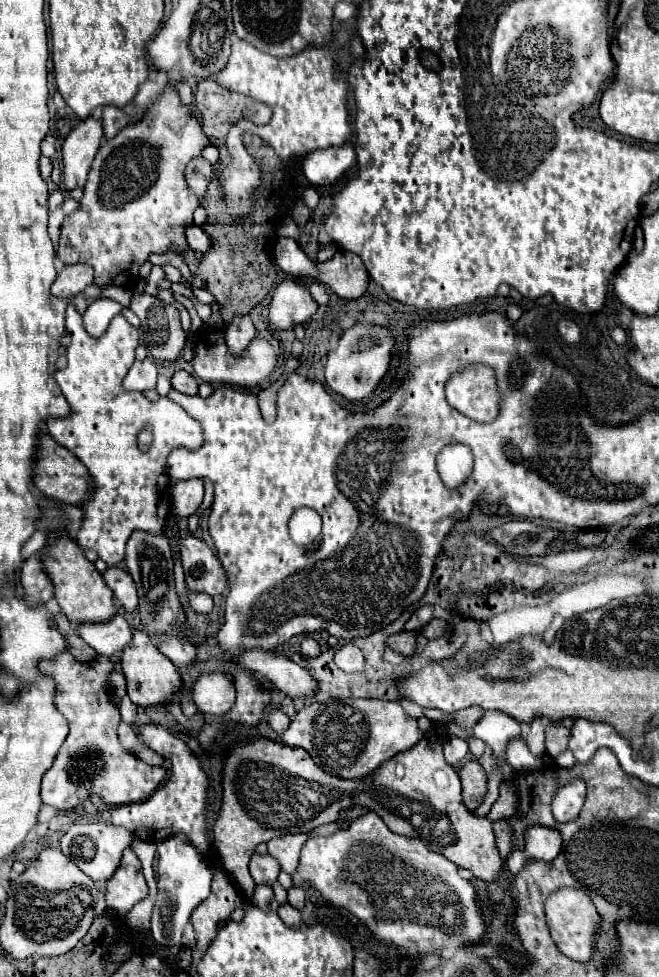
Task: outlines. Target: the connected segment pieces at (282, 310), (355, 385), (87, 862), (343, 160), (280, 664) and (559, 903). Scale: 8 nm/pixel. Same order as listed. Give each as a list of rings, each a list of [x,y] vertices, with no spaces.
[[[283,281],[277,285],[273,293],[273,301],[269,307],[269,321],[277,329],[291,329],[297,323],[309,321],[317,311],[317,301],[311,297],[309,289],[295,283]]]
[[[357,323],[349,327],[335,349],[327,353],[327,365],[325,365],[325,383],[331,391],[337,395],[349,399],[349,401],[361,401],[365,399],[375,387],[381,383],[381,379],[389,371],[391,355],[393,355],[395,337],[389,327],[383,325],[363,325]]]
[[[75,823],[63,837],[61,837],[61,851],[93,881],[109,881],[117,867],[121,865],[123,851],[131,845],[133,835],[123,831],[123,827],[105,825],[105,823]]]
[[[351,143],[331,149],[311,151],[303,157],[303,175],[315,187],[333,185],[355,163],[355,149]]]
[[[251,649],[239,655],[237,663],[241,667],[247,667],[249,671],[255,671],[259,675],[265,675],[279,691],[287,693],[289,697],[313,697],[317,691],[317,681],[311,677],[311,673],[297,663],[293,663],[287,657],[281,657],[271,651]]]
[[[559,889],[546,900],[545,915],[552,939],[561,953],[573,961],[589,961],[593,955],[593,935],[599,927],[599,913],[591,899],[579,889]]]

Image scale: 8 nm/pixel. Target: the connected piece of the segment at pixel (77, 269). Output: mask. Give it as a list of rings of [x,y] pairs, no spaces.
[[[65,265],[51,285],[51,295],[61,299],[71,299],[77,293],[83,293],[87,285],[93,283],[93,267],[89,265]]]

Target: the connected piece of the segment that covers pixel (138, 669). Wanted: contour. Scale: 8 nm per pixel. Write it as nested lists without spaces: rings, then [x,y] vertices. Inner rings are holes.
[[[143,627],[133,629],[133,639],[123,649],[119,663],[127,681],[127,695],[137,707],[153,707],[157,703],[165,703],[165,699],[169,699],[181,687],[181,677],[175,665],[171,665],[169,659],[157,651],[155,643],[145,635]]]

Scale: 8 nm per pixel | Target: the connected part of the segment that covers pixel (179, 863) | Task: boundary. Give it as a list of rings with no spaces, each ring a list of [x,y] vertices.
[[[169,837],[157,843],[159,863],[157,863],[157,899],[151,913],[151,937],[161,945],[177,945],[181,941],[183,929],[193,913],[193,909],[203,903],[211,889],[211,879],[223,867],[211,867],[195,847],[191,847],[181,837]]]

